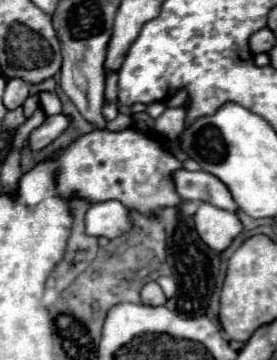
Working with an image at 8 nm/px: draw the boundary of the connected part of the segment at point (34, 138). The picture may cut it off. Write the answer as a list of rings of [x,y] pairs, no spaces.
[[[64,115],[46,117],[46,121],[30,133],[28,147],[30,147],[32,151],[42,151],[42,149],[44,149],[46,145],[50,145],[68,125],[70,125],[70,119],[64,117]]]

